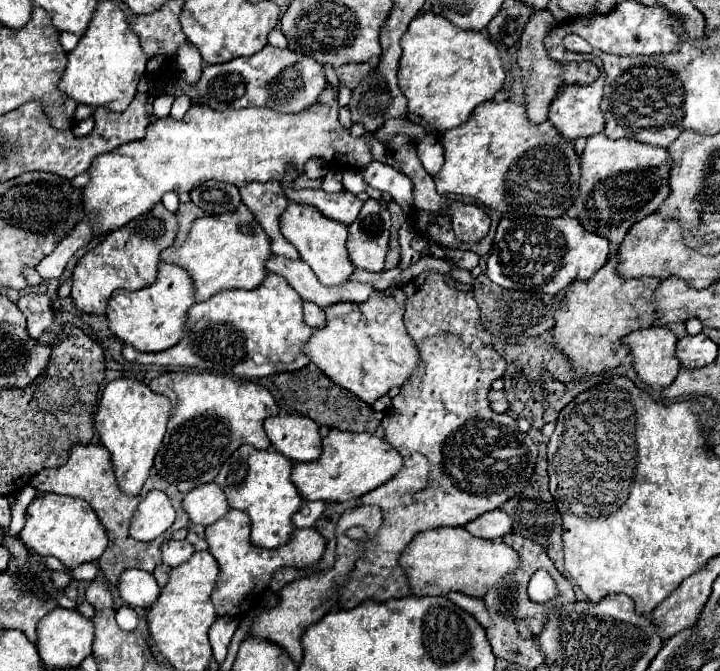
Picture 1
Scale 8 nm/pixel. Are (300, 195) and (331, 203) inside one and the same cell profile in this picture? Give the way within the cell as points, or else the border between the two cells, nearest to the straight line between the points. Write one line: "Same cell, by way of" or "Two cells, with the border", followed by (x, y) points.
Same cell, by way of (331, 204)

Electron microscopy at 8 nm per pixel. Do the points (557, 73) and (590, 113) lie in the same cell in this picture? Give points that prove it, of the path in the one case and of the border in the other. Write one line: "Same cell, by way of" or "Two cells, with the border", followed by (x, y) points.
Two cells, with the border (547, 119), (551, 101), (556, 97), (561, 85), (579, 84), (585, 86), (592, 84), (592, 82), (595, 82), (600, 77), (602, 70)

